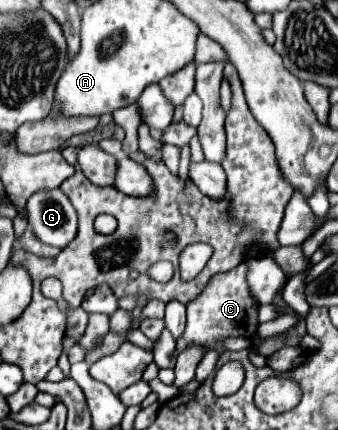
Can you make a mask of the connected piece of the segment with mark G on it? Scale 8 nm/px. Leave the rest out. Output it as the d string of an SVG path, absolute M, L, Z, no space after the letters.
M60 188L34 192L26 204L26 216L32 232L44 244L64 248L76 236L78 216Z

